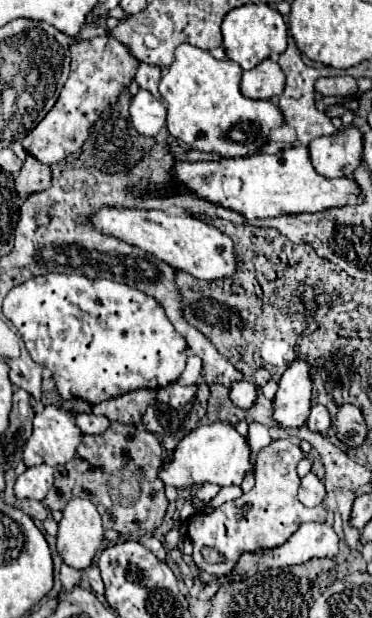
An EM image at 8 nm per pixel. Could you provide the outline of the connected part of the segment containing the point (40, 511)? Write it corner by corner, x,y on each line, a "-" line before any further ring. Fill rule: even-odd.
23,499
21,501
21,507
19,507
23,513
27,513
31,519
39,519
39,521
45,521
47,517
47,507
41,503
41,501
33,501
33,499

